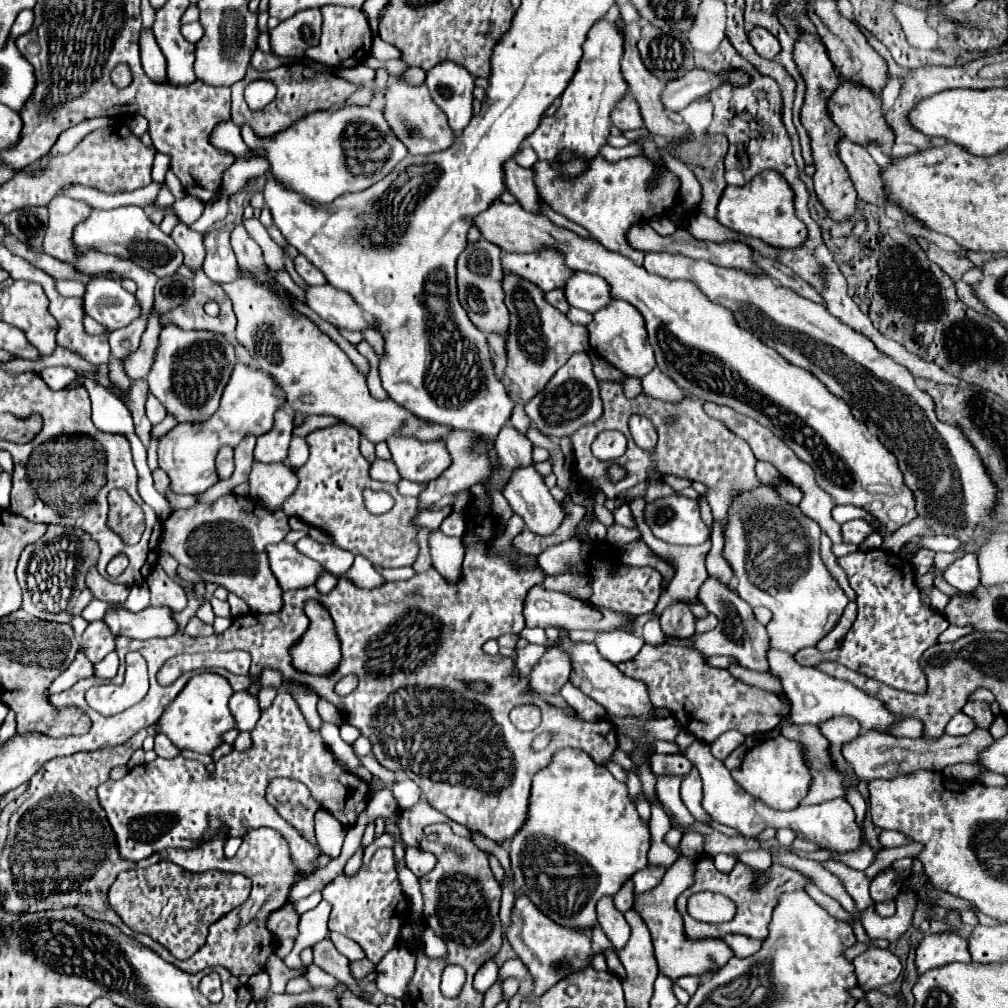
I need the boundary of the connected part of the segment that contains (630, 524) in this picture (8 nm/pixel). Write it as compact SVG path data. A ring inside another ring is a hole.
M620 505L618 509L612 511L612 515L614 515L614 521L616 521L616 523L620 523L620 525L624 525L624 527L628 527L628 529L634 529L634 527L636 527L634 517L632 517L632 511L630 511L628 505Z

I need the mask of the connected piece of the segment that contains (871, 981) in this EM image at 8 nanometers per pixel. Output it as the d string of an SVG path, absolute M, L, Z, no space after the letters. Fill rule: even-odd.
M870 947L862 955L854 957L852 965L858 987L862 991L872 991L886 983L892 983L902 971L898 957L892 955L888 949L878 949L878 947Z

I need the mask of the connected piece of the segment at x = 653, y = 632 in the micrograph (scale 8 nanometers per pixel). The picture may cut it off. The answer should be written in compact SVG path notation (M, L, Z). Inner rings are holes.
M658 615L652 617L646 625L644 625L644 641L650 643L650 645L662 645L664 641L664 635L662 635L662 629L658 629L660 623L658 623Z

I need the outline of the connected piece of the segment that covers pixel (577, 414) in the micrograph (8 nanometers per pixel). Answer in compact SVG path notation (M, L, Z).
M576 353L548 381L544 391L526 403L526 413L540 433L546 437L570 437L576 429L596 421L602 415L600 385L592 373L592 361L586 353Z

